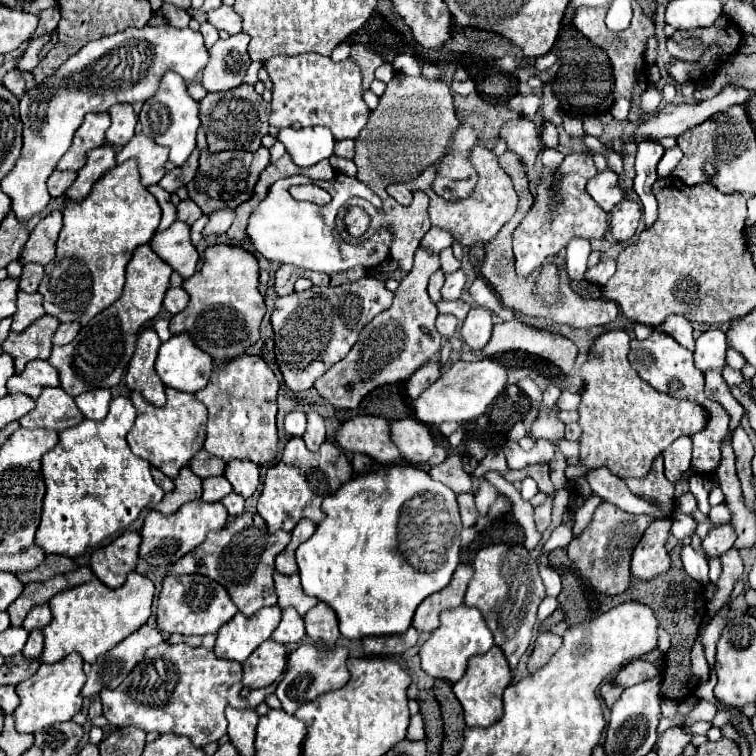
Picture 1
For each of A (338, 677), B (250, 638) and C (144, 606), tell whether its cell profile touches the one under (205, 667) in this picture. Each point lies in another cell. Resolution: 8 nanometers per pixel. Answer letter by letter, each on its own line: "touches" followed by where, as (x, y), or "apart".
A: touches (283, 677)
B: touches (225, 659)
C: apart

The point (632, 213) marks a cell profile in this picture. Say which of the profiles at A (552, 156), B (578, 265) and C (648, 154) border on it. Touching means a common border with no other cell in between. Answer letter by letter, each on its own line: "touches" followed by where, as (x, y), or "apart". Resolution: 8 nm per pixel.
A: apart
B: apart
C: touches (641, 210)

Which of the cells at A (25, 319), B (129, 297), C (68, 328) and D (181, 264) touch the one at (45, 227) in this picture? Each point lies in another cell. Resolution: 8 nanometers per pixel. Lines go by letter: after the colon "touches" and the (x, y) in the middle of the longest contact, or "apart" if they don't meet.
A: apart
B: apart
C: apart
D: apart

